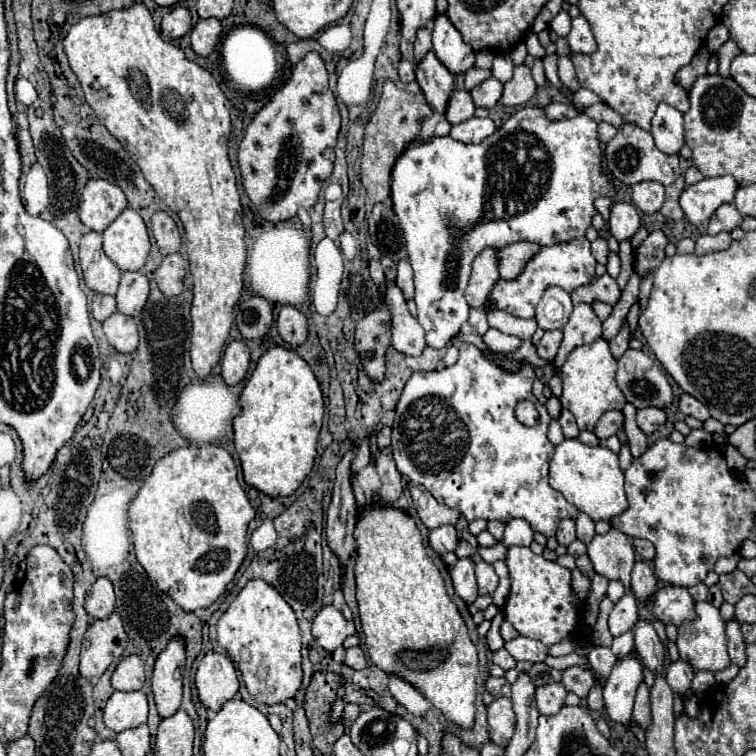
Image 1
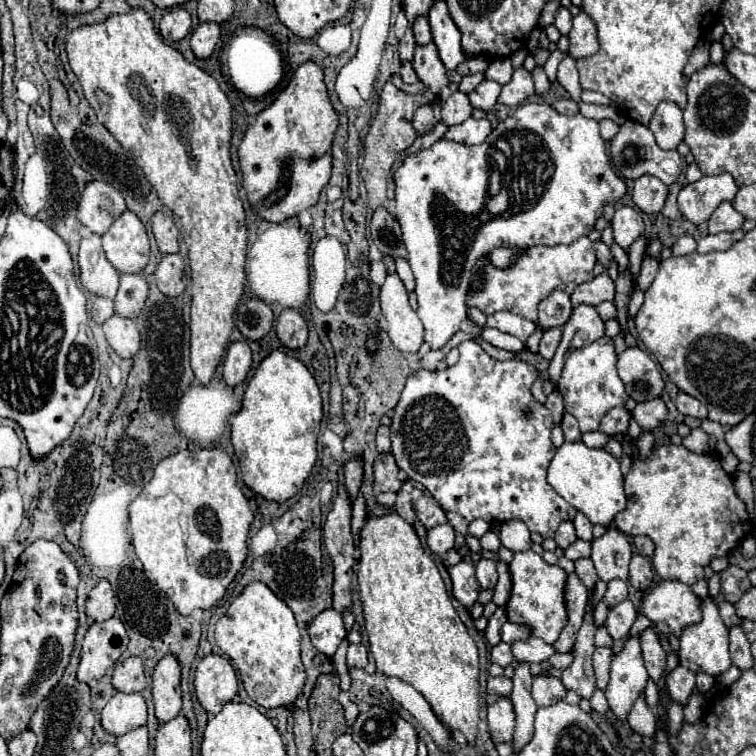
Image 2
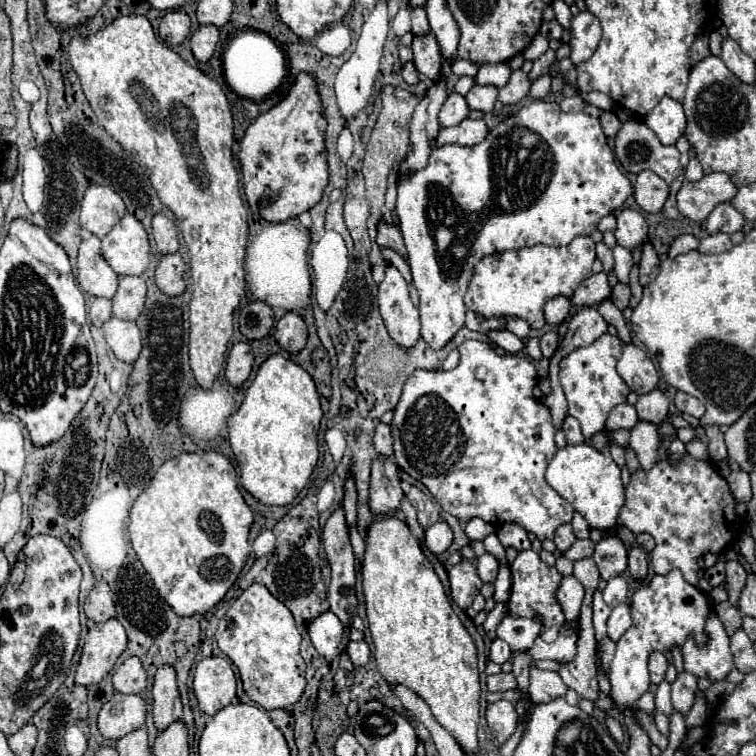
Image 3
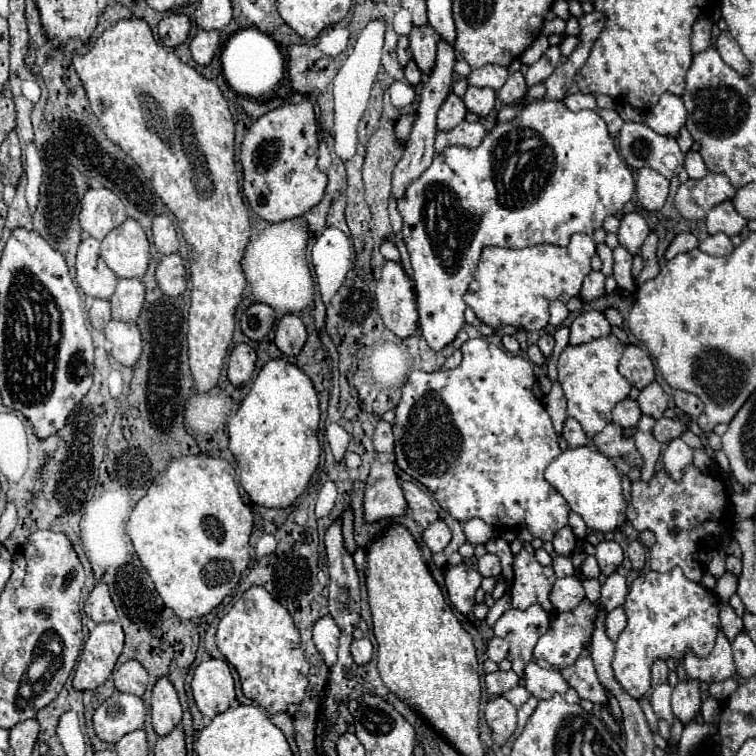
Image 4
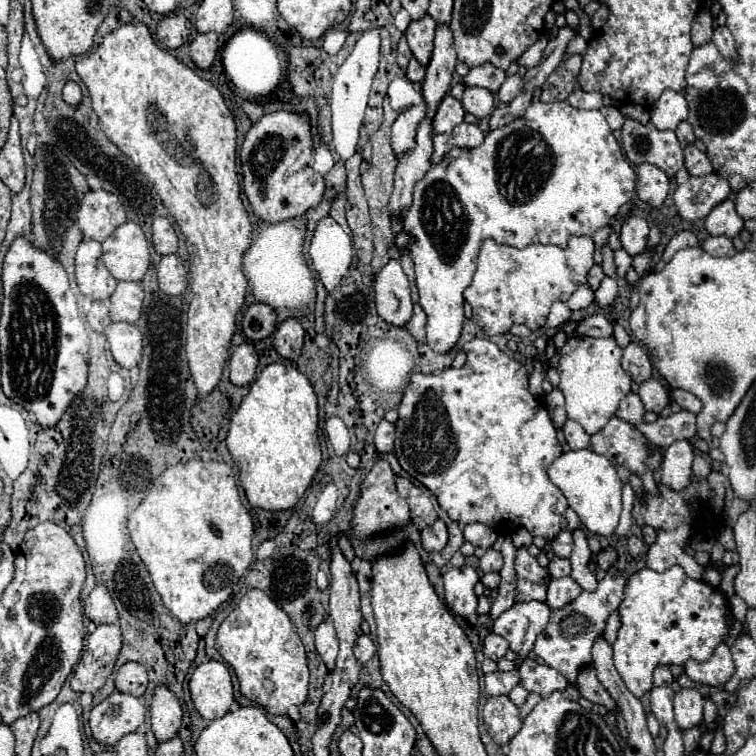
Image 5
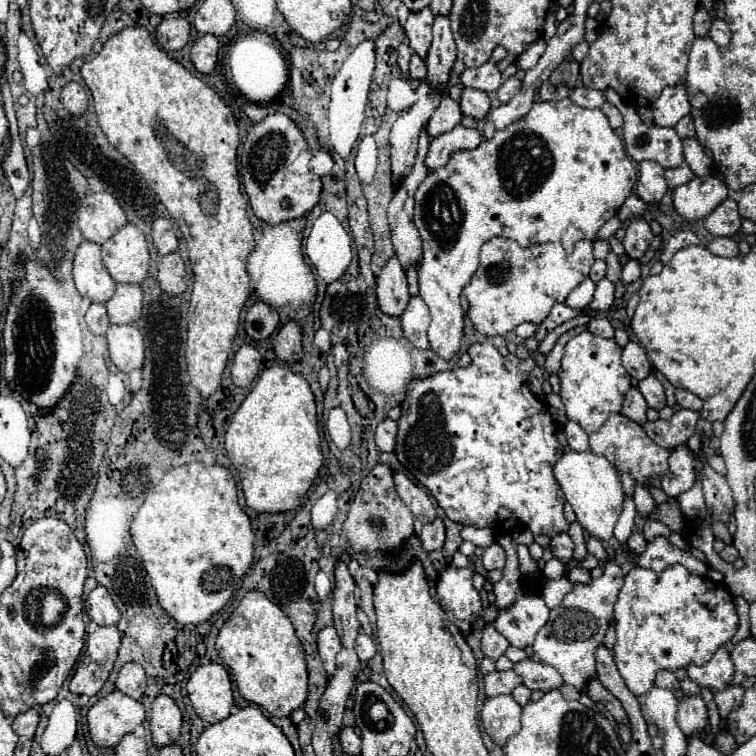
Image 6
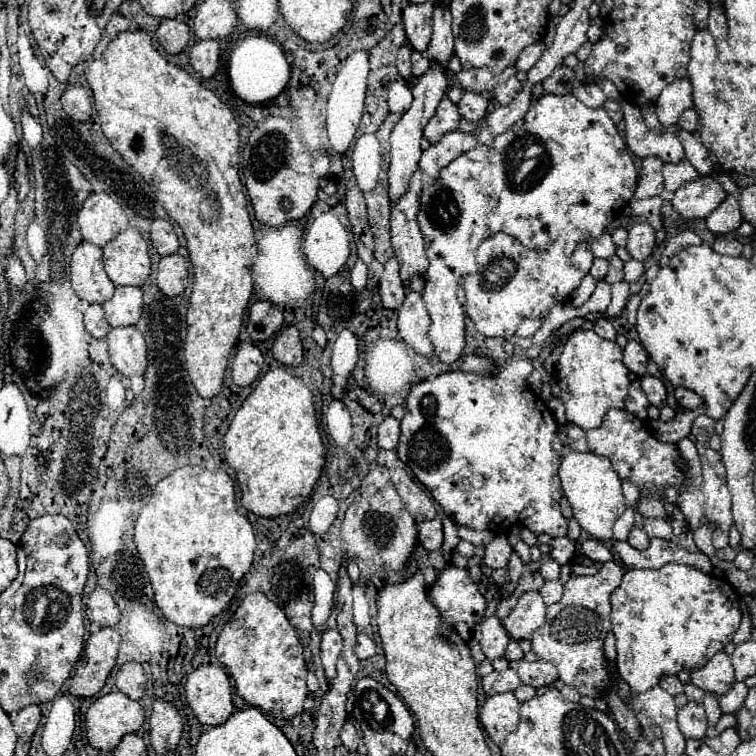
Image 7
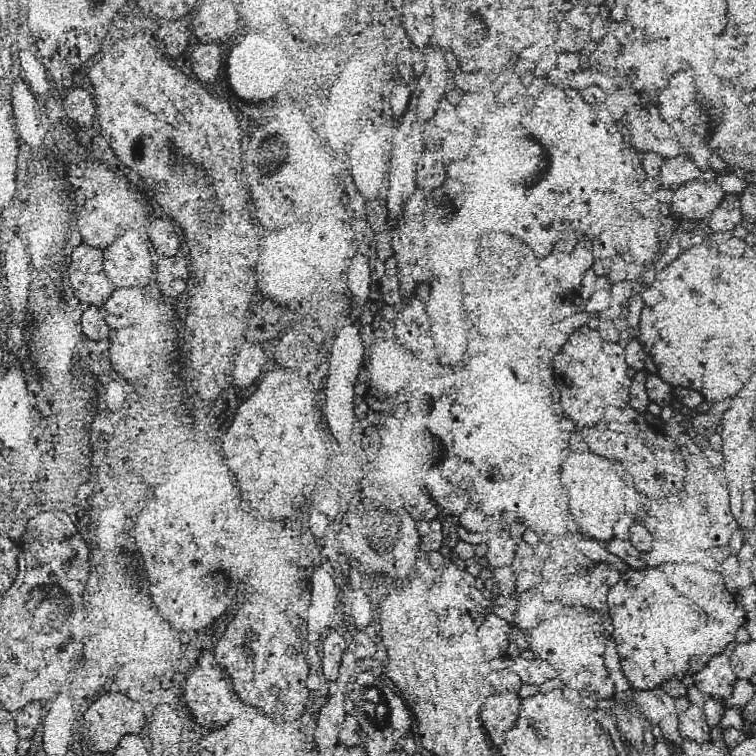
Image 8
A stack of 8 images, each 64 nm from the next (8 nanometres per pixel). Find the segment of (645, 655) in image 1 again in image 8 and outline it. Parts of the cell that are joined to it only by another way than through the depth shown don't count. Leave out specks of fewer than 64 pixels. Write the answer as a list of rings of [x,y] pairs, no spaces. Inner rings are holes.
[[[670,680],[670,682],[664,682],[662,684],[662,690],[668,698],[686,698],[688,696],[688,688],[680,682],[680,680]]]

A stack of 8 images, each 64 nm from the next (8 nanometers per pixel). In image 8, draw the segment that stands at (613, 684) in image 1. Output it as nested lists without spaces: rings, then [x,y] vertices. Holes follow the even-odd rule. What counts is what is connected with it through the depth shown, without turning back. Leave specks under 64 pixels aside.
[[[660,564],[656,568],[646,568],[646,570],[628,570],[626,574],[622,574],[618,578],[618,582],[608,590],[608,610],[610,610],[610,618],[614,624],[614,632],[612,638],[618,644],[618,654],[620,654],[620,662],[624,668],[624,674],[628,678],[628,682],[632,684],[634,690],[656,690],[660,688],[664,682],[668,680],[680,680],[686,674],[694,674],[698,670],[702,670],[708,660],[716,654],[722,654],[726,650],[728,644],[734,642],[738,630],[744,626],[744,608],[740,608],[740,588],[736,586],[736,582],[732,582],[730,578],[724,578],[720,574],[714,572],[706,572],[694,564]]]

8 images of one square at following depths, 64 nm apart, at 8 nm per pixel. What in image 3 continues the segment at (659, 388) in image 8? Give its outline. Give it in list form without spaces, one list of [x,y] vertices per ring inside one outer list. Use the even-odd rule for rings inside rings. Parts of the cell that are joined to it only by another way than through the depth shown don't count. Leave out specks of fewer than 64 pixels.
[[[654,388],[650,394],[642,394],[638,398],[636,410],[638,410],[638,418],[640,420],[648,420],[652,424],[660,424],[668,416],[668,398],[664,396],[664,392]]]

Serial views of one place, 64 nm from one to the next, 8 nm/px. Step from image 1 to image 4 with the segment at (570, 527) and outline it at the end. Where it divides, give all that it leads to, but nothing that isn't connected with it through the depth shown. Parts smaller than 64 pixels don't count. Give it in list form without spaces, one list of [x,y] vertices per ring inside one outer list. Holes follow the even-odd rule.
[[[564,526],[562,530],[558,530],[558,534],[554,536],[552,544],[554,544],[556,554],[570,556],[570,554],[572,554],[572,550],[574,550],[574,546],[576,546],[576,536],[572,534],[570,526]]]

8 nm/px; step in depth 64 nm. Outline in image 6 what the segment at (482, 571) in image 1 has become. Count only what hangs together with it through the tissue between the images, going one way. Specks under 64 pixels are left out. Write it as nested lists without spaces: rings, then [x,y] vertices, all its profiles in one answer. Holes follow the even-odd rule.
[[[494,542],[492,546],[488,546],[484,550],[482,564],[484,564],[486,570],[496,570],[496,568],[502,570],[504,568],[504,562],[506,562],[506,552],[504,552],[504,548],[498,542]]]

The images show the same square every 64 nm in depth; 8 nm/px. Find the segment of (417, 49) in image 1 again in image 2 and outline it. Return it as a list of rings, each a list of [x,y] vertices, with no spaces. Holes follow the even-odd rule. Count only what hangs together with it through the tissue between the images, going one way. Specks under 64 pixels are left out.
[[[426,16],[416,18],[414,24],[412,24],[412,30],[414,30],[414,36],[416,36],[416,44],[418,46],[424,46],[424,44],[432,42],[432,32],[430,32],[430,24],[428,24],[428,18]]]

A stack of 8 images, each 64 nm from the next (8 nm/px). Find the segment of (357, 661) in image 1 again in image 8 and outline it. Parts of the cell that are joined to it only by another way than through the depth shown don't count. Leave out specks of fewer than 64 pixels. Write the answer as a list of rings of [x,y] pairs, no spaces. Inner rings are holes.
[[[354,630],[354,642],[356,642],[356,656],[366,658],[372,654],[372,640],[364,630]]]

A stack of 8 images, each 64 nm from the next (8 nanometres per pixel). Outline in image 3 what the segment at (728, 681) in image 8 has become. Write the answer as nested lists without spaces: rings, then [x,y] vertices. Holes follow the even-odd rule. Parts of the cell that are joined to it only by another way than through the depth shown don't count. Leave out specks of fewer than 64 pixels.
[[[716,614],[708,618],[704,630],[710,636],[706,646],[698,646],[692,638],[686,640],[686,644],[682,646],[684,668],[696,678],[708,678],[710,682],[718,682],[724,680],[734,668],[730,638]]]

